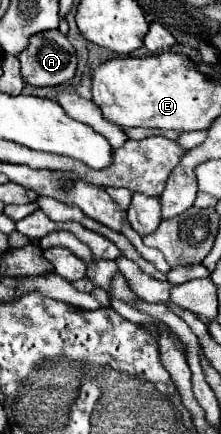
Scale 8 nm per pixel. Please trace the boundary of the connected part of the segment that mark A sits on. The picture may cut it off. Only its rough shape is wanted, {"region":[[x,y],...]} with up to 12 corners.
{"region":[[58,29],[32,35],[16,55],[22,77],[56,87],[74,77],[76,53]]}

